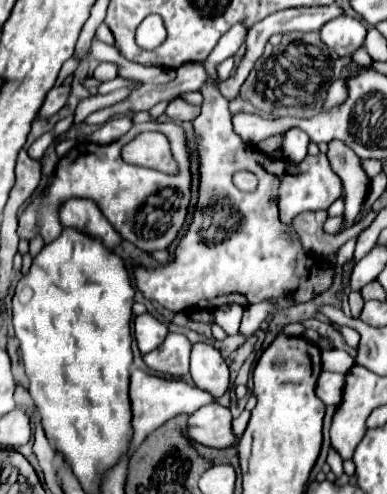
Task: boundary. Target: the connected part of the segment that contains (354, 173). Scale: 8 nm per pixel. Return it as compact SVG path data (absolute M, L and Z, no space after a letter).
M330 142L328 148L330 148L328 160L344 184L344 202L346 202L346 210L344 210L346 226L344 228L350 228L356 214L360 212L360 204L364 202L368 194L370 180L360 166L360 158L354 156L354 152L350 152L348 146L344 146L342 142Z

